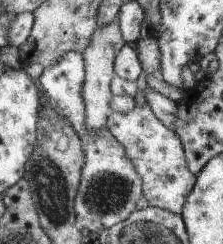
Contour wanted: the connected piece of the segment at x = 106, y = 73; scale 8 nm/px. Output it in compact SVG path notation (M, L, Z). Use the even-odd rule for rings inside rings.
M113 19L109 25L101 27L94 32L91 43L82 55L85 57L85 89L82 97L86 109L86 122L89 131L99 133L106 127L107 119L112 114L109 101L114 96L111 93L111 79L115 76L114 61L118 51L126 44L119 27L119 19Z

